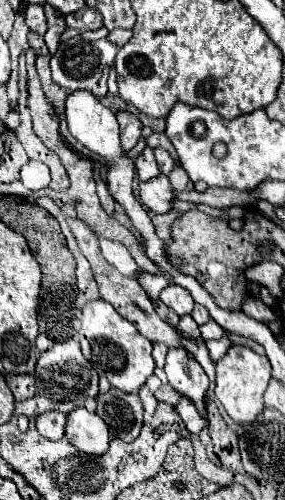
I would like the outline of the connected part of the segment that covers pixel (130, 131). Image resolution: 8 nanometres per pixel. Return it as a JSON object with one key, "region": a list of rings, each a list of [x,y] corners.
{"region":[[[117,110],[115,112],[117,120],[119,120],[119,126],[121,126],[121,144],[123,144],[123,150],[133,150],[141,138],[141,132],[143,132],[143,124],[139,122],[139,118],[135,118],[131,112],[125,112],[125,110]]]}

